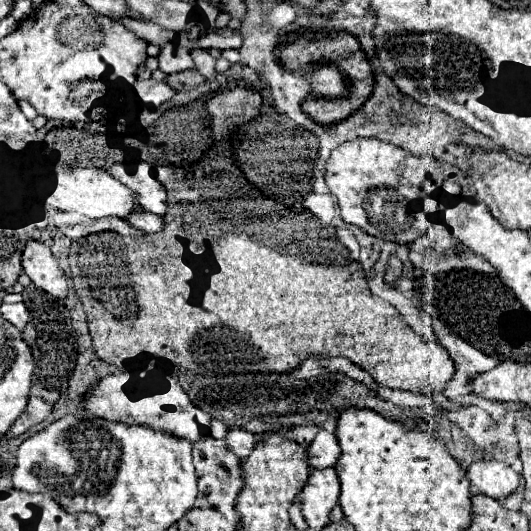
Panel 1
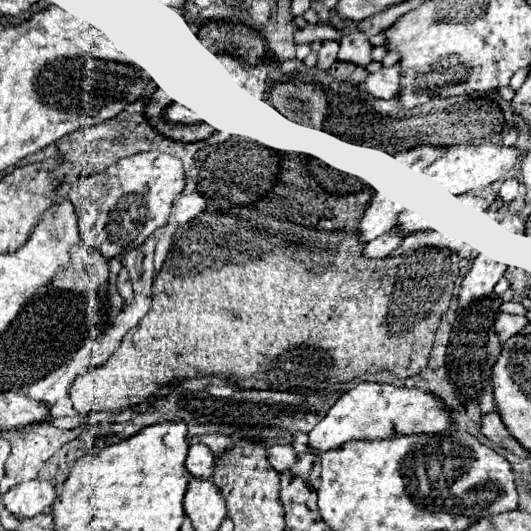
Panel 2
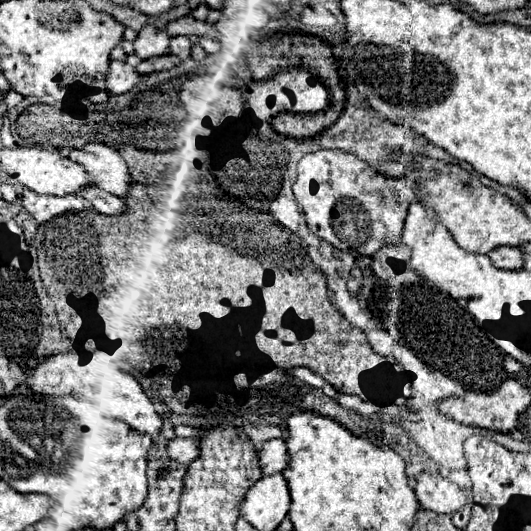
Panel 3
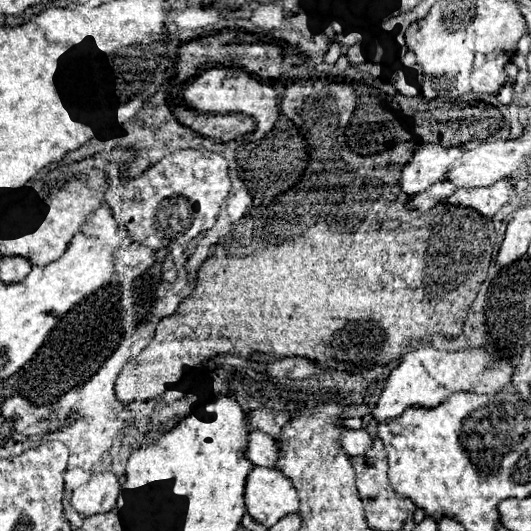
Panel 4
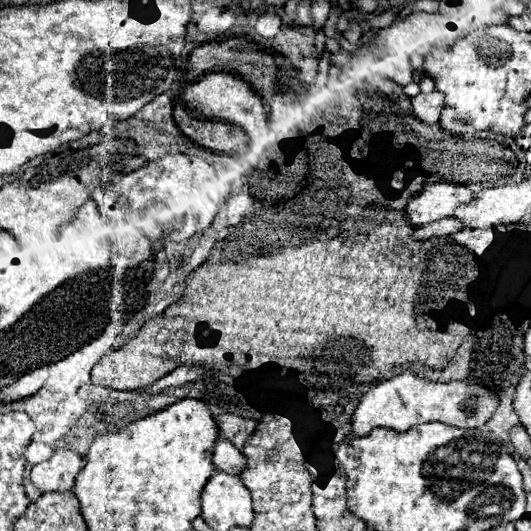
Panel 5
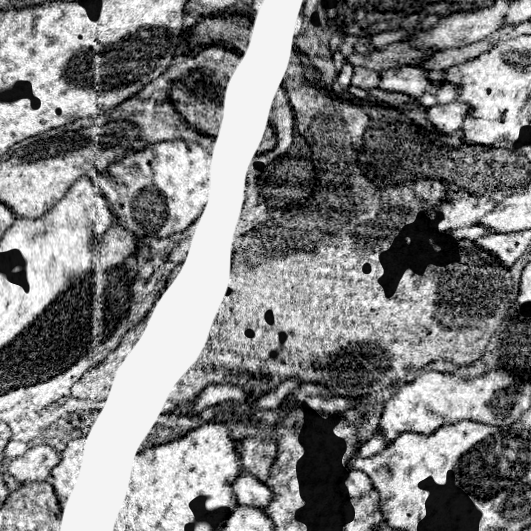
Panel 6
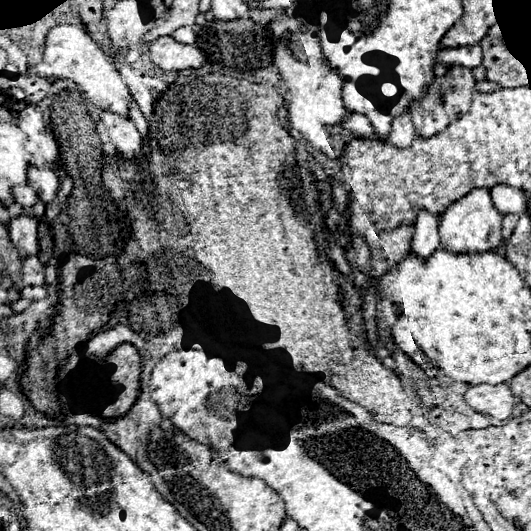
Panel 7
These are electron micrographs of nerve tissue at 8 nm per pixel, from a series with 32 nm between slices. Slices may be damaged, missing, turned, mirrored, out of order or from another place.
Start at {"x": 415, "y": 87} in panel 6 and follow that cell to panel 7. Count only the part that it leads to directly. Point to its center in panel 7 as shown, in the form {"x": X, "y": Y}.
{"x": 25, "y": 231}

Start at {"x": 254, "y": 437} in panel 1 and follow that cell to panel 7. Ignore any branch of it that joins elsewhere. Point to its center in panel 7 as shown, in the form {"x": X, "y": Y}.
{"x": 402, "y": 134}

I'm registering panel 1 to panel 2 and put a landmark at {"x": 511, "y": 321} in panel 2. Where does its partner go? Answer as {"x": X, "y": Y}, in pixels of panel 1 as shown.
{"x": 10, "y": 310}

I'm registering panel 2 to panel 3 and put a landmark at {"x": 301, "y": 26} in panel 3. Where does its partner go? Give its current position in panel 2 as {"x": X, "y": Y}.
{"x": 227, "y": 9}

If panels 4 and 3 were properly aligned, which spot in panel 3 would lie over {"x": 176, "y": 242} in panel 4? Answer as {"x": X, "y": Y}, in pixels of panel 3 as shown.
{"x": 346, "y": 247}

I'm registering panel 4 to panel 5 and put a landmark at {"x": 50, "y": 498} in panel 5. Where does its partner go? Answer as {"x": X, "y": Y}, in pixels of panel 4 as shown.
{"x": 96, "y": 518}

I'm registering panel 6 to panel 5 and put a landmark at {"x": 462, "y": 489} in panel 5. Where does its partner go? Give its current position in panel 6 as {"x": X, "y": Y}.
{"x": 493, "y": 490}

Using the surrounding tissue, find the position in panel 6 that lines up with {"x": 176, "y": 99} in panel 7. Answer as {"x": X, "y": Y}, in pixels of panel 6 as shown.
{"x": 495, "y": 269}

